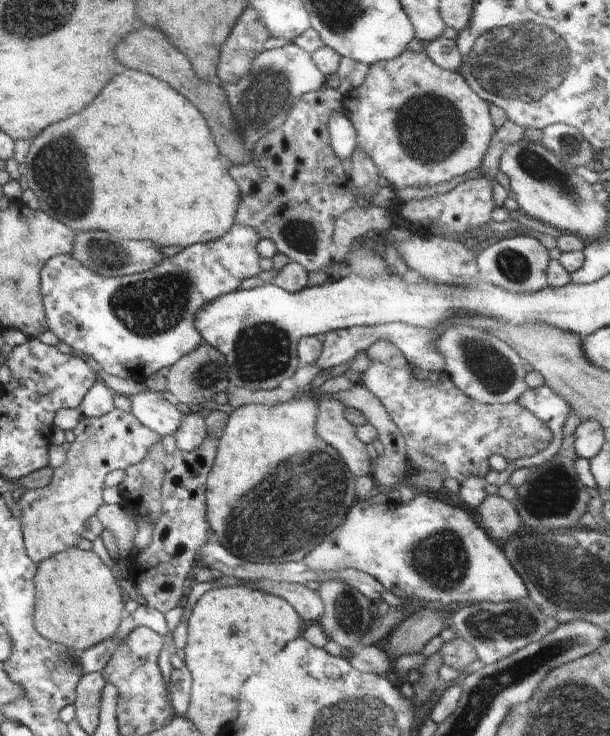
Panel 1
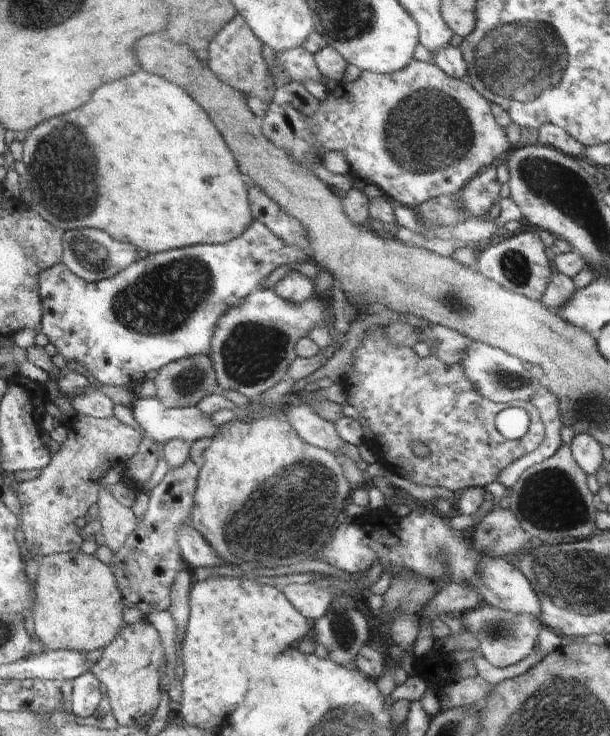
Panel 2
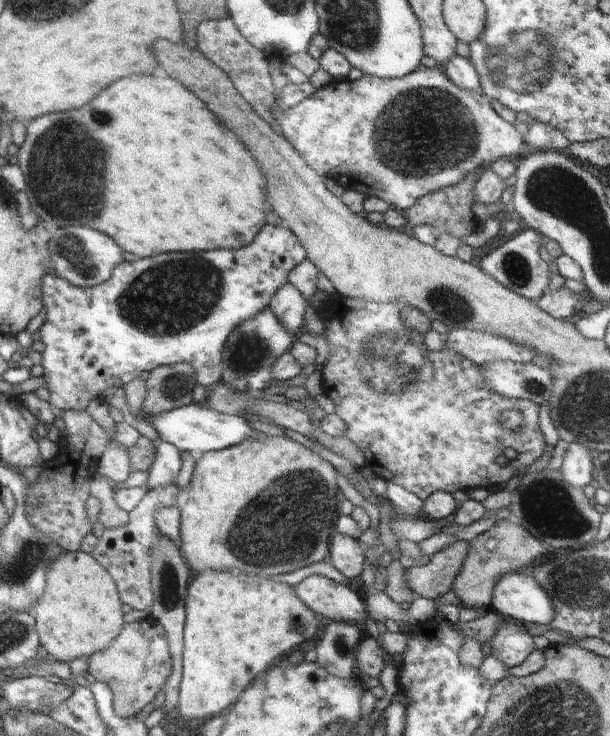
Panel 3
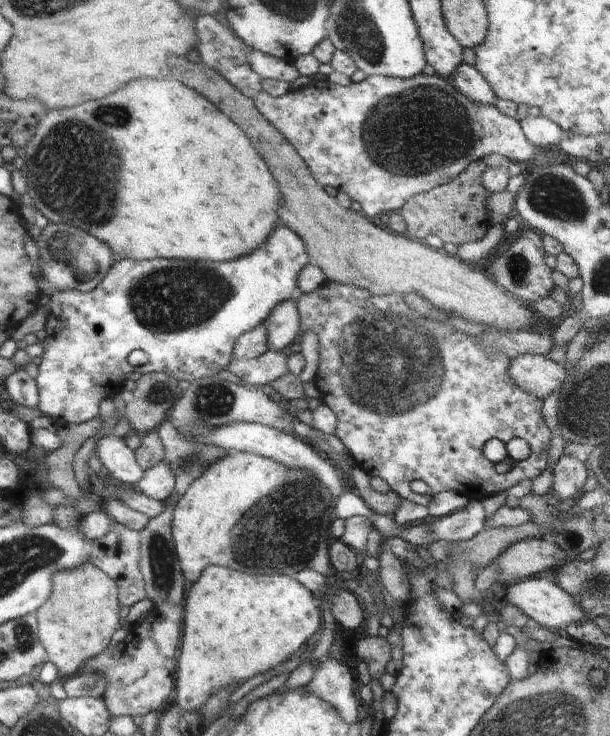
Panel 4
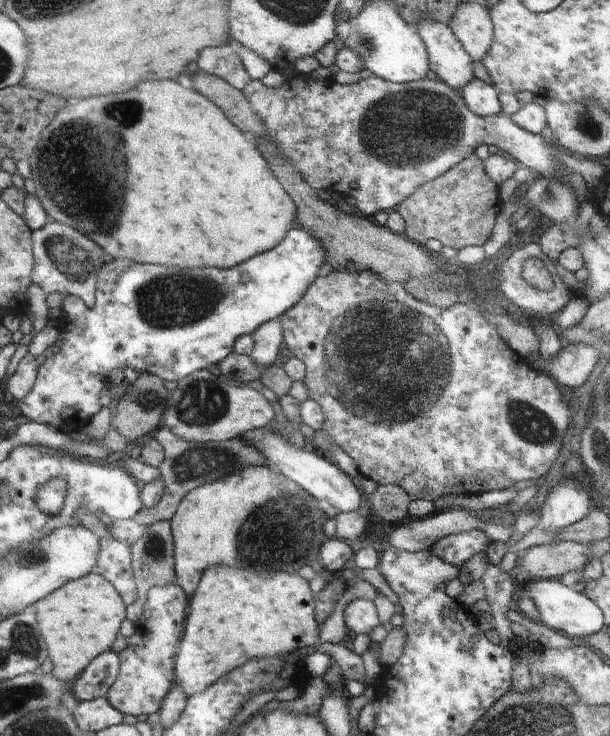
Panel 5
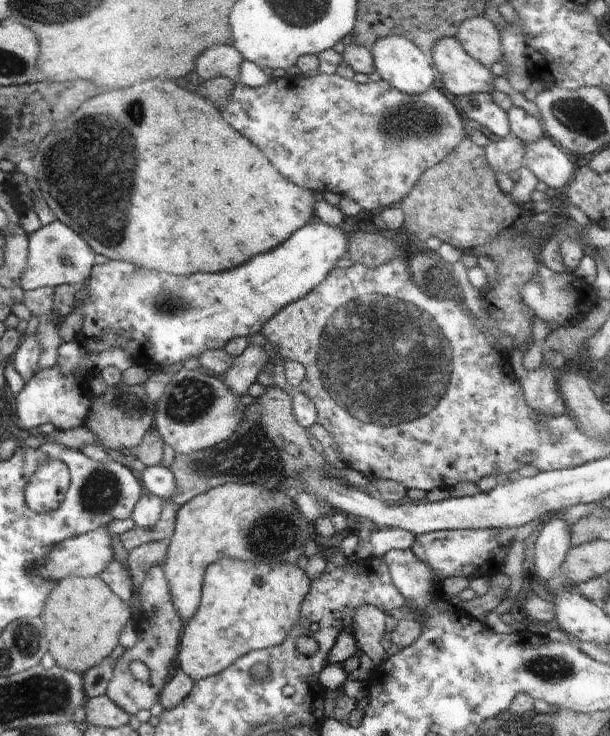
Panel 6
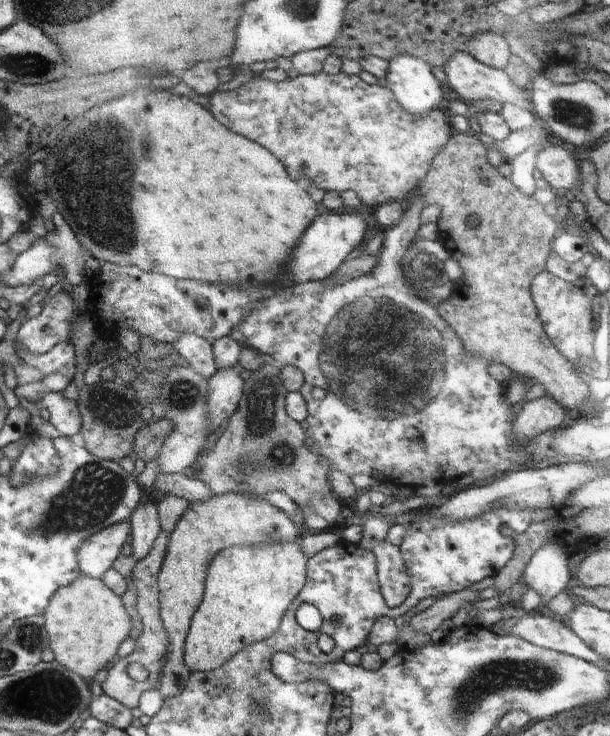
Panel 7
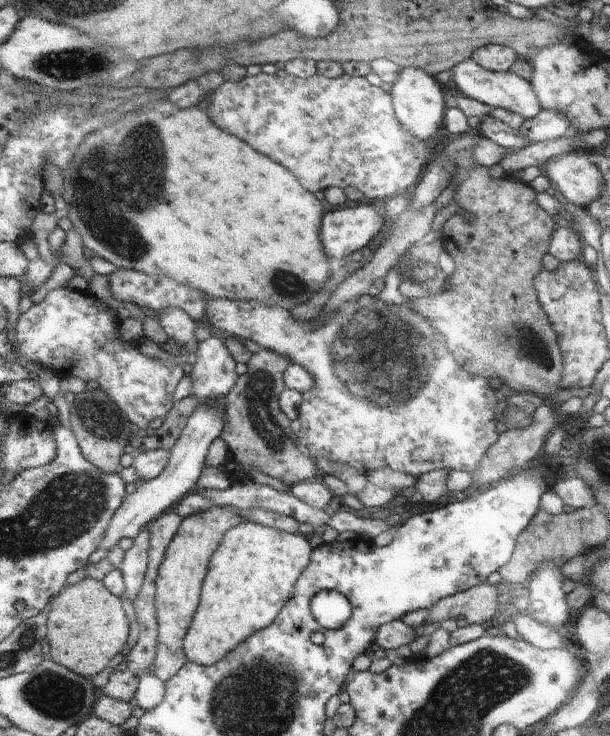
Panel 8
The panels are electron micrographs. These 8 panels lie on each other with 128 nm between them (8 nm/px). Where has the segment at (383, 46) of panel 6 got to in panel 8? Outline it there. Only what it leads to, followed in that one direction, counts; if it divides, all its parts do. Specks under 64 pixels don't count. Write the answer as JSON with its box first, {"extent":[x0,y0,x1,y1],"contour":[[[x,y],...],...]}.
{"extent":[389,66,446,138],"contour":[[[402,66],[396,80],[391,84],[389,94],[398,120],[416,138],[432,138],[439,131],[443,131],[446,105],[444,105],[444,94],[434,75],[428,74],[426,70],[416,66]]]}

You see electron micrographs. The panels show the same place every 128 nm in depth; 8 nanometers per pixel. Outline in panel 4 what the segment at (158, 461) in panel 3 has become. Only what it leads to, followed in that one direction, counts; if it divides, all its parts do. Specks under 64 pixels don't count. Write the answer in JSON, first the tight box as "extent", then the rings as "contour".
{"extent":[135,462,175,502],"contour":[[[160,462],[144,472],[144,477],[135,488],[147,498],[164,502],[175,490],[175,477],[169,465]]]}

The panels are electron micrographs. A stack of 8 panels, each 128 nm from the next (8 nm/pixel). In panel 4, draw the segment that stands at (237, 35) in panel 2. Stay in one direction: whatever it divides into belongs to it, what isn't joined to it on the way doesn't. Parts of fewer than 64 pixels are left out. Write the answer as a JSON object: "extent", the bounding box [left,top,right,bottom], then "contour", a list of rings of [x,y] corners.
{"extent":[196,16,263,100],"contour":[[[198,16],[196,22],[196,34],[200,38],[198,52],[202,63],[212,71],[220,74],[229,84],[232,84],[243,96],[253,100],[263,90],[258,74],[255,74],[248,66],[245,60],[245,50],[247,49],[240,38],[234,36],[231,28],[226,29],[222,24],[218,24],[212,16]]]}

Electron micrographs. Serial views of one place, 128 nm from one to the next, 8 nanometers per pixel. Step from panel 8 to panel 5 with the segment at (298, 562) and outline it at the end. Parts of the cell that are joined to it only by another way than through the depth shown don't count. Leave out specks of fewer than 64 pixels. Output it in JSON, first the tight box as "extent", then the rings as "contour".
{"extent":[176,564,321,698],"contour":[[[224,564],[206,568],[189,599],[184,632],[177,646],[176,684],[182,688],[186,698],[190,698],[202,694],[221,676],[254,658],[284,658],[307,646],[321,646],[314,607],[315,596],[310,584],[297,572],[271,570],[255,573]]]}

